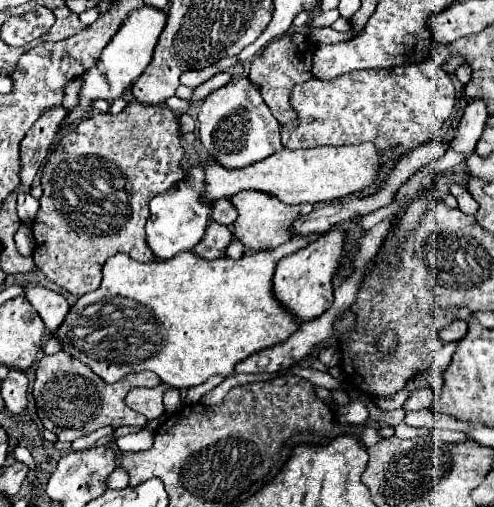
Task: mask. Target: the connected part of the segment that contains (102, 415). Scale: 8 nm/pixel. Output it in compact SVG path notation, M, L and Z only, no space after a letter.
M57 352L51 356L43 356L37 372L35 372L35 384L33 384L33 398L37 404L37 414L43 422L43 426L59 436L63 442L73 442L81 436L87 436L103 426L143 426L147 418L143 414L137 414L125 404L125 396L131 388L153 388L161 384L161 378L153 372L139 372L139 374L127 374L115 384L107 384L101 380L89 366L83 362L77 362L71 354Z

